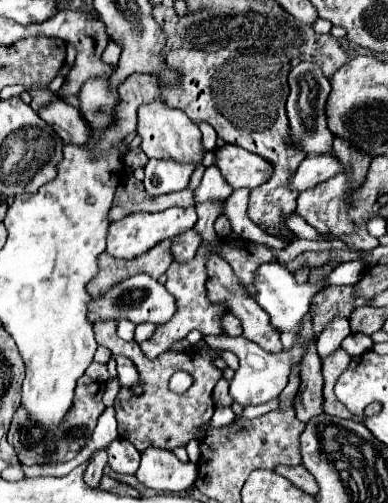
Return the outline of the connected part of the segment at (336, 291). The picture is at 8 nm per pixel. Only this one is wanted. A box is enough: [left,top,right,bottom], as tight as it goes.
[313,286,363,336]

